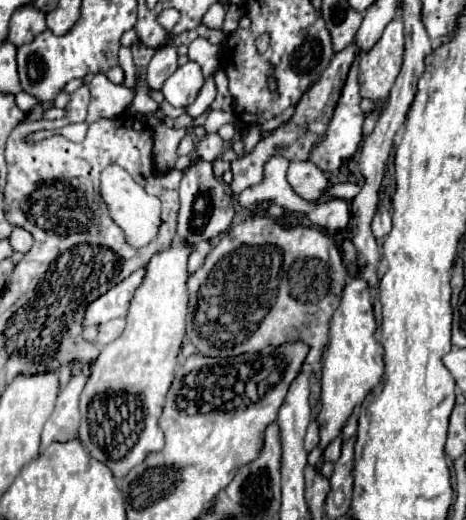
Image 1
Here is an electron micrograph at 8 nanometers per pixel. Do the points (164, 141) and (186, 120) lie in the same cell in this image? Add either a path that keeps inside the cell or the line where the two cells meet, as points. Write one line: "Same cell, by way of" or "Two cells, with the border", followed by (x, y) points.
Two cells, with the border (162, 123), (173, 129), (189, 129), (194, 118)

